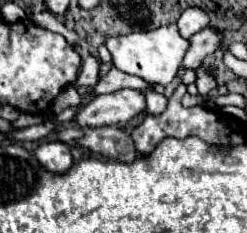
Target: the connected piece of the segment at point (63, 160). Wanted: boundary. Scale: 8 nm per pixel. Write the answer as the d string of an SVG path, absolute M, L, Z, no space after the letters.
M41 142L35 150L35 158L51 172L67 172L73 164L71 148L65 142Z

